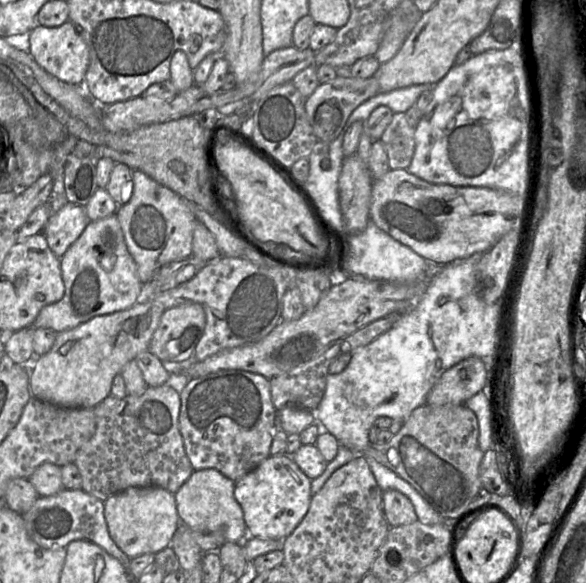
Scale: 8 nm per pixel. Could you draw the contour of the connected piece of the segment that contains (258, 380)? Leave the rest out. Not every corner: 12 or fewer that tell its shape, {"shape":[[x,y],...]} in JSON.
{"shape":[[190,379],[179,430],[194,470],[237,482],[270,456],[270,379]]}

